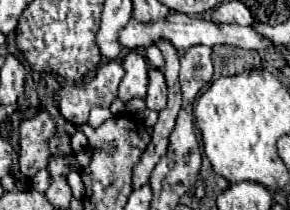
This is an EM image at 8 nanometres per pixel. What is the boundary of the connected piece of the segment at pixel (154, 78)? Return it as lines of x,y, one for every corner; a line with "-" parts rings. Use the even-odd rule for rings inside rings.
149,69
149,87
147,87
147,99
145,99
149,109
161,111
167,107
167,87
165,87
165,77
159,69

